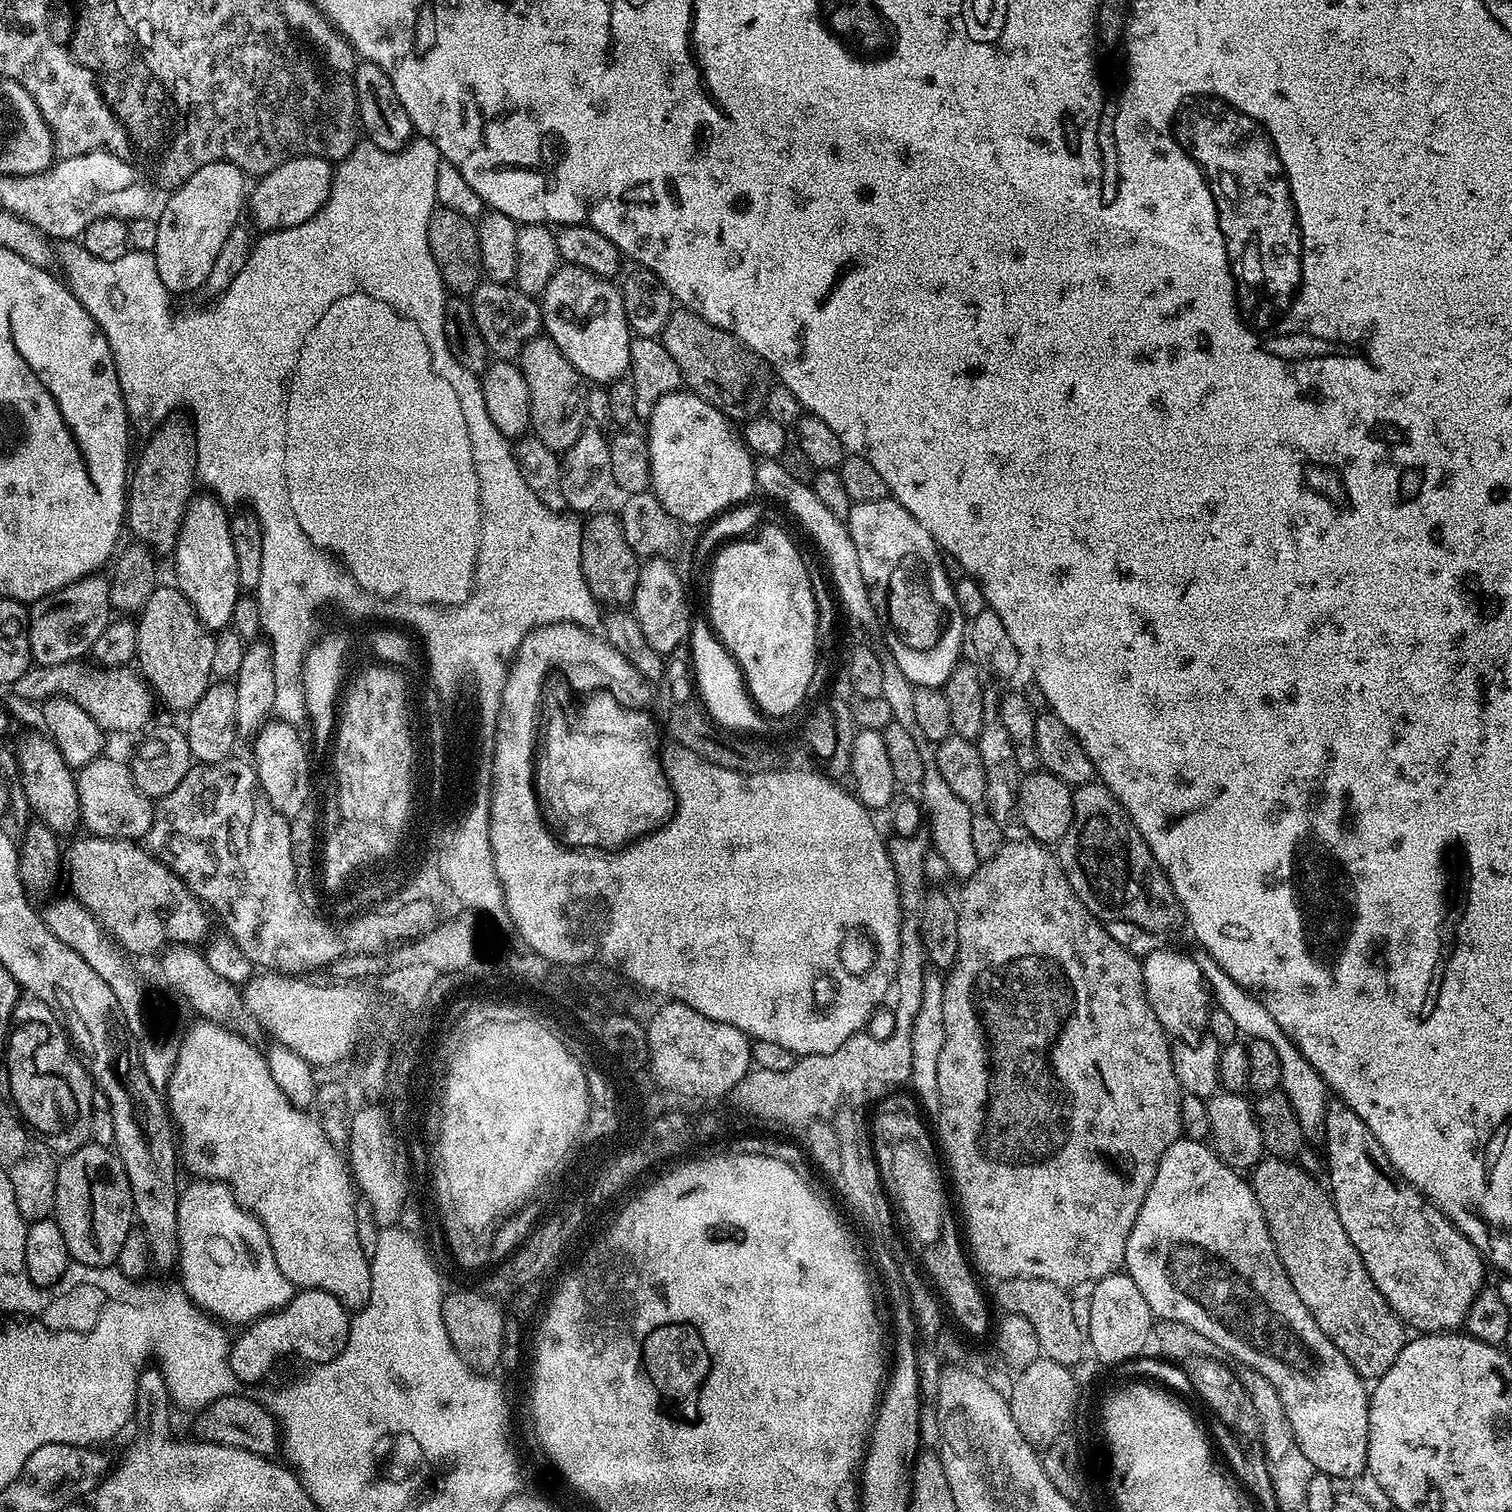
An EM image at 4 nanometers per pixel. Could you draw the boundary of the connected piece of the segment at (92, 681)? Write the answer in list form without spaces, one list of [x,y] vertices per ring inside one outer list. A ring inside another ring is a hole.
[[[72,660],[60,667],[62,693],[69,700],[78,702],[78,706],[82,706],[82,710],[86,710],[86,714],[90,714],[90,718],[94,718],[94,722],[98,722],[105,733],[136,732],[139,728],[147,729],[153,723],[152,711],[158,708],[158,700],[149,688],[148,681],[135,667],[97,670],[91,663],[84,663],[88,662]]]

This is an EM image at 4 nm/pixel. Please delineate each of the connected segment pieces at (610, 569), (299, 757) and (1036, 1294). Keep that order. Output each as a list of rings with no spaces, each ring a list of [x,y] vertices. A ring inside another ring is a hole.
[[[595,511],[588,519],[582,538],[583,576],[590,586],[592,595],[608,606],[626,606],[631,603],[633,590],[637,588],[640,573],[640,558],[630,549],[617,513]]]
[[[272,718],[260,725],[259,732],[255,733],[251,741],[252,752],[256,755],[254,767],[256,777],[260,779],[260,789],[268,796],[268,801],[274,810],[284,816],[296,812],[300,804],[303,804],[305,796],[309,794],[304,761],[310,756],[310,752],[307,747],[304,749],[304,744],[296,731],[298,731],[297,725]]]
[[[1010,1278],[1009,1280],[999,1281],[995,1285],[996,1300],[1004,1307],[1005,1313],[1013,1312],[1022,1318],[1026,1318],[1026,1322],[1030,1322],[1030,1326],[1034,1326],[1034,1334],[1038,1334],[1038,1346],[1040,1347],[1043,1359],[1053,1360],[1065,1366],[1079,1364],[1086,1356],[1086,1332],[1076,1321],[1076,1312],[1072,1309],[1072,1300],[1065,1289],[1059,1288],[1054,1282],[1049,1280],[1039,1280],[1038,1278]]]

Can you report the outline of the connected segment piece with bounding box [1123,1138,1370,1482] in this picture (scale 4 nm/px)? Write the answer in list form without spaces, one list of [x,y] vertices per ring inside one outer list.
[[[1181,1138],[1174,1141],[1162,1154],[1158,1162],[1158,1170],[1154,1174],[1154,1182],[1146,1194],[1146,1202],[1142,1202],[1142,1210],[1138,1210],[1138,1218],[1134,1222],[1134,1230],[1130,1230],[1130,1238],[1126,1242],[1126,1254],[1124,1255],[1123,1267],[1130,1278],[1134,1278],[1134,1286],[1142,1290],[1142,1298],[1150,1306],[1153,1317],[1162,1320],[1173,1320],[1182,1322],[1182,1326],[1190,1326],[1190,1330],[1196,1330],[1205,1338],[1210,1338],[1226,1354],[1230,1354],[1238,1362],[1258,1370],[1270,1386],[1282,1398],[1282,1406],[1286,1410],[1286,1418],[1290,1422],[1292,1438],[1297,1446],[1302,1450],[1302,1454],[1312,1463],[1313,1469],[1317,1473],[1332,1477],[1333,1481],[1352,1480],[1355,1476],[1364,1476],[1368,1467],[1368,1401],[1370,1399],[1369,1389],[1365,1380],[1346,1362],[1346,1358],[1336,1349],[1334,1342],[1326,1338],[1322,1330],[1318,1330],[1318,1322],[1310,1318],[1310,1310],[1302,1306],[1302,1298],[1298,1298],[1298,1293],[1294,1291],[1294,1286],[1290,1286],[1290,1278],[1274,1250],[1274,1242],[1270,1238],[1270,1230],[1266,1226],[1266,1218],[1256,1201],[1256,1195],[1252,1192],[1252,1185],[1247,1179],[1244,1180],[1237,1169],[1226,1166],[1218,1158],[1218,1154],[1205,1141],[1190,1140]]]

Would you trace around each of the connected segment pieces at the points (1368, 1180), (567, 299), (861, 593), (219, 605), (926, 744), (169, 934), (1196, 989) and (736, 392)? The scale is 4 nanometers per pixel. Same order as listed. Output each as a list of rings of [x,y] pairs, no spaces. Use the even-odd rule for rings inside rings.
[[[1335,1098],[1328,1101],[1323,1140],[1324,1152],[1328,1155],[1326,1184],[1330,1189],[1332,1205],[1338,1210],[1338,1218],[1342,1218],[1342,1226],[1350,1242],[1354,1250],[1358,1250],[1382,1298],[1386,1298],[1394,1314],[1398,1314],[1409,1329],[1417,1328],[1417,1333],[1457,1331],[1468,1316],[1476,1295],[1485,1287],[1486,1261],[1483,1255],[1452,1225],[1452,1220],[1444,1216],[1442,1210],[1434,1207],[1413,1184],[1407,1184],[1400,1177],[1378,1138],[1370,1134],[1370,1126],[1366,1126],[1366,1122],[1362,1122],[1350,1106]]]
[[[572,264],[556,269],[539,297],[542,328],[566,354],[585,381],[609,386],[621,379],[630,366],[630,346],[634,333],[626,322],[620,288],[612,280],[590,274]]]
[[[760,458],[755,461],[755,465],[756,488],[768,496],[773,496],[778,503],[785,504],[789,514],[796,516],[797,522],[808,531],[809,538],[820,547],[818,552],[826,565],[826,572],[830,577],[830,584],[839,607],[841,609],[844,607],[852,615],[854,623],[861,624],[864,628],[877,627],[876,611],[866,590],[866,578],[862,578],[858,550],[854,550],[854,538],[850,538],[847,523],[830,514],[830,510],[826,510],[826,505],[818,499],[818,494],[814,494],[811,483],[793,478],[786,470],[782,470],[779,459]]]
[[[212,494],[193,495],[184,511],[184,521],[176,539],[175,587],[190,602],[198,618],[209,630],[229,627],[234,606],[242,594],[238,561],[234,559],[234,542],[230,527],[230,512]]]
[[[891,657],[882,658],[882,697],[889,703],[893,718],[893,723],[905,727],[909,731],[911,738],[917,743],[918,754],[923,762],[923,781],[918,786],[920,792],[921,805],[926,813],[926,820],[930,822],[930,842],[933,851],[938,852],[944,859],[951,875],[958,880],[968,879],[976,872],[980,861],[971,843],[971,823],[973,822],[973,809],[971,805],[962,802],[960,798],[951,790],[942,779],[942,774],[938,771],[936,762],[936,751],[933,743],[928,740],[918,727],[918,720],[914,711],[914,686],[909,682],[897,663]]]
[[[84,834],[81,840],[74,841],[66,848],[66,884],[67,880],[73,894],[80,899],[77,901],[83,907],[89,908],[107,931],[108,928],[112,931],[121,944],[119,947],[125,953],[137,952],[140,956],[146,955],[147,952],[156,954],[165,946],[196,946],[201,943],[200,939],[205,939],[209,909],[184,885],[183,880],[174,875],[163,862],[154,859],[148,849],[135,840],[115,840]]]
[[[1158,946],[1150,955],[1143,957],[1144,992],[1154,1010],[1159,1024],[1169,1037],[1186,1045],[1197,1045],[1205,1035],[1208,1014],[1212,1002],[1205,979],[1198,964],[1189,953]]]
[[[680,306],[672,311],[658,338],[664,343],[666,350],[670,350],[670,358],[678,362],[681,381],[697,396],[710,402],[710,406],[714,406],[722,415],[733,422],[747,422],[763,413],[764,399],[770,387],[768,363],[758,354],[751,352],[737,336],[706,322],[698,313],[689,312],[687,308]]]

